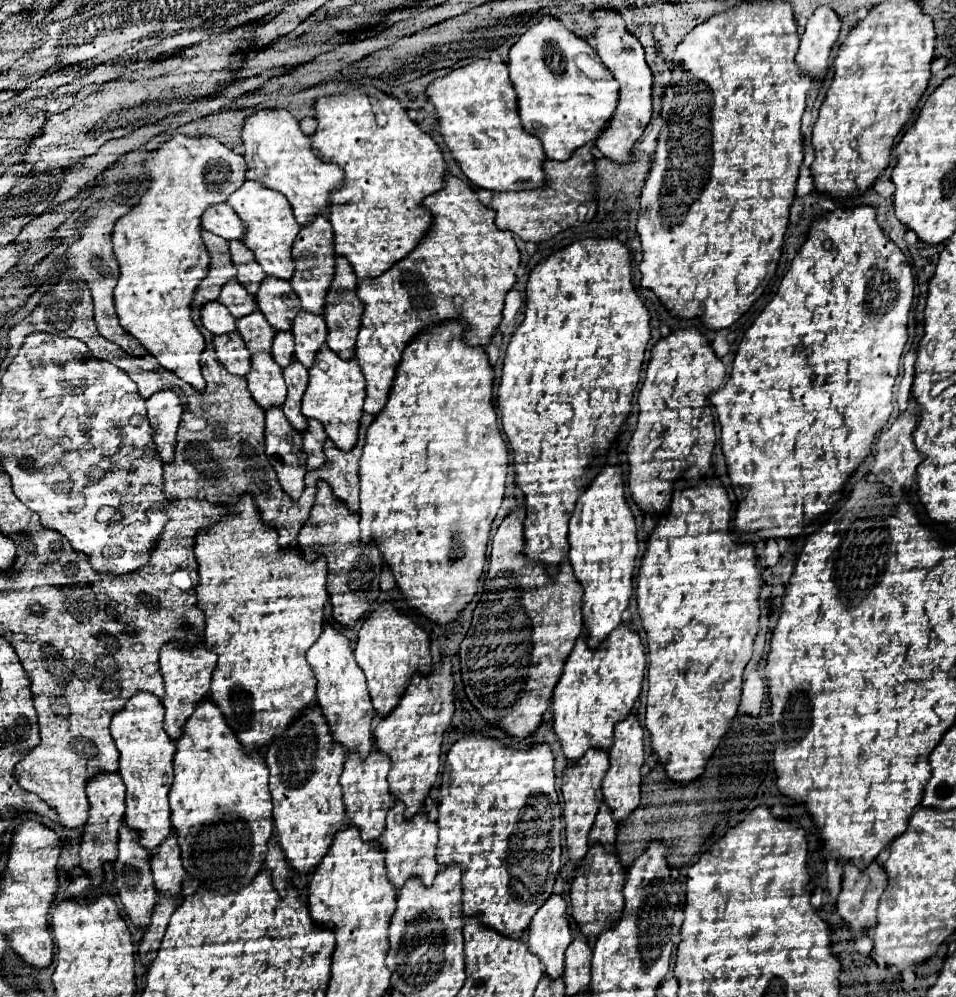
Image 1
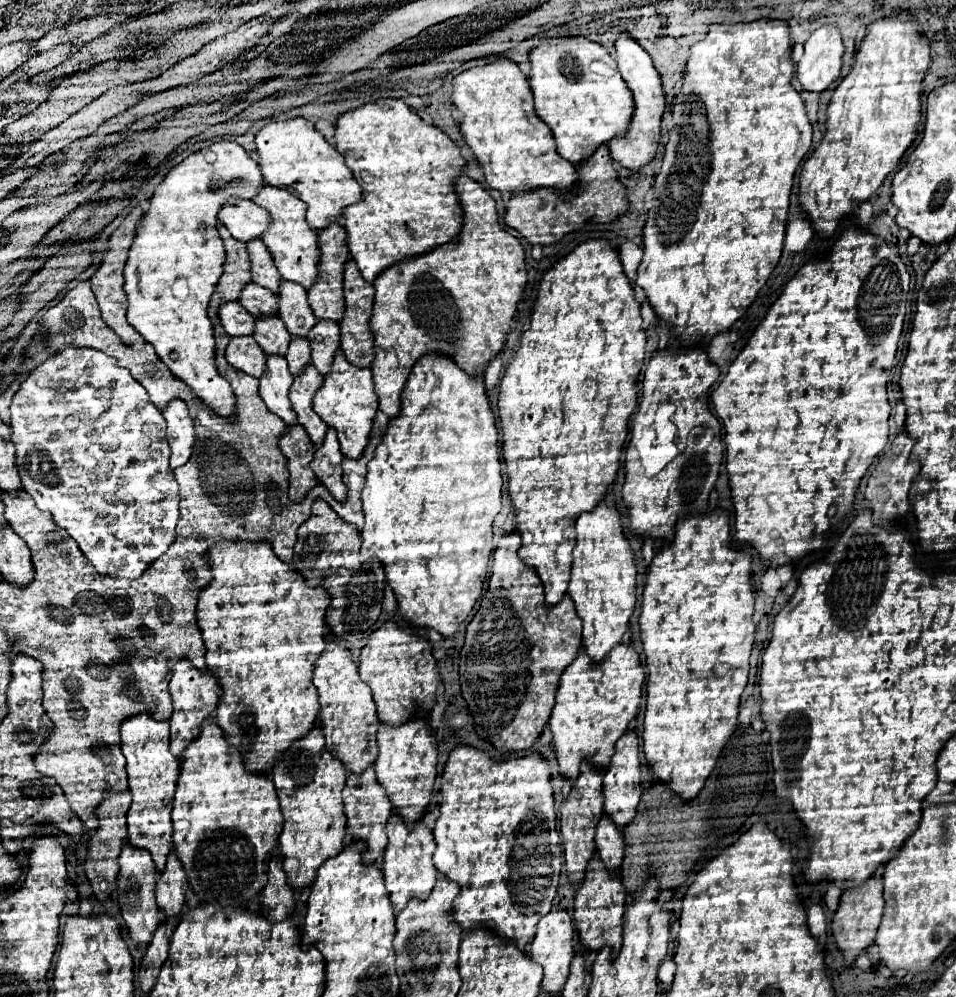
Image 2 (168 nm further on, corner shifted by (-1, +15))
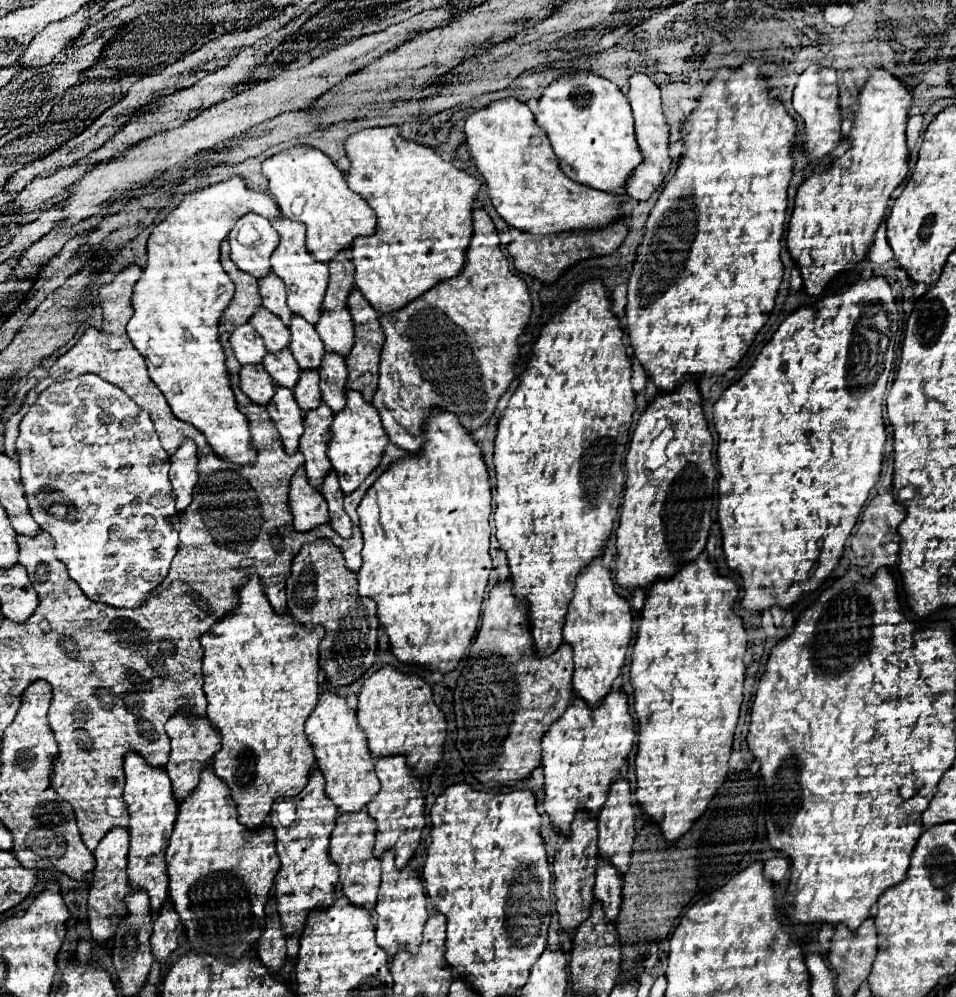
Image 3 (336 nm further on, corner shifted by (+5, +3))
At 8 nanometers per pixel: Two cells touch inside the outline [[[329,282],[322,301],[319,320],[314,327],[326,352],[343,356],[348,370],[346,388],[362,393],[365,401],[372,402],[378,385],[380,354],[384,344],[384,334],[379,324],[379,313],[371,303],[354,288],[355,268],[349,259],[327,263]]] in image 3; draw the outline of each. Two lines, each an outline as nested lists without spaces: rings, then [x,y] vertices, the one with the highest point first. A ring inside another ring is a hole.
[[[334,259],[327,263],[329,269],[329,282],[322,301],[322,310],[319,320],[316,320],[314,327],[321,341],[325,346],[326,352],[335,352],[345,358],[354,343],[354,322],[349,308],[347,308],[347,296],[354,288],[354,272],[355,268],[349,259],[345,261],[337,261]]]
[[[356,288],[351,289],[346,303],[354,322],[354,343],[351,351],[344,358],[348,370],[346,388],[359,391],[365,401],[372,402],[377,390],[380,354],[384,344],[384,334],[379,324],[379,313]]]

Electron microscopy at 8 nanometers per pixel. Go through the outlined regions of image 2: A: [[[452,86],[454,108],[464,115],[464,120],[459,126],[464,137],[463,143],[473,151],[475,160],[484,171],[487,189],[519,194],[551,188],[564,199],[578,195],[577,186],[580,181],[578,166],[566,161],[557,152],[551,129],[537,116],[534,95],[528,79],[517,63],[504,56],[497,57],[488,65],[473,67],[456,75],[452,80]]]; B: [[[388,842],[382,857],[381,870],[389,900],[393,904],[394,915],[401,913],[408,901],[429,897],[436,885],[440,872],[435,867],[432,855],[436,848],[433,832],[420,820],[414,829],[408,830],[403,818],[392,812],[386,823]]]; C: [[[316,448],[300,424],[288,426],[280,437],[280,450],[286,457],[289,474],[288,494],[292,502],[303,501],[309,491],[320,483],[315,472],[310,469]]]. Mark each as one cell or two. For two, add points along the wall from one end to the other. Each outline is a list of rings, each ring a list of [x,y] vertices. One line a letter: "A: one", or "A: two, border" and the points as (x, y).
A: one
B: one
C: one

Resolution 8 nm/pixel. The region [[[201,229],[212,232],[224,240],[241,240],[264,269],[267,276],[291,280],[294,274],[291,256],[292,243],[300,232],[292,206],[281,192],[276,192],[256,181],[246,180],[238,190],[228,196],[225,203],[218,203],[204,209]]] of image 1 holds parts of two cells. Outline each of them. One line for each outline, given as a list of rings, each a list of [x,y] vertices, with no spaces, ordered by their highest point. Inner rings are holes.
[[[246,180],[238,190],[228,196],[225,203],[242,220],[244,235],[241,242],[253,252],[256,262],[264,269],[265,274],[290,281],[295,270],[291,256],[292,243],[301,227],[296,222],[288,199],[281,192],[265,188],[256,181]]]
[[[226,203],[214,204],[204,209],[201,216],[201,229],[227,241],[242,241],[244,235],[242,220]]]

